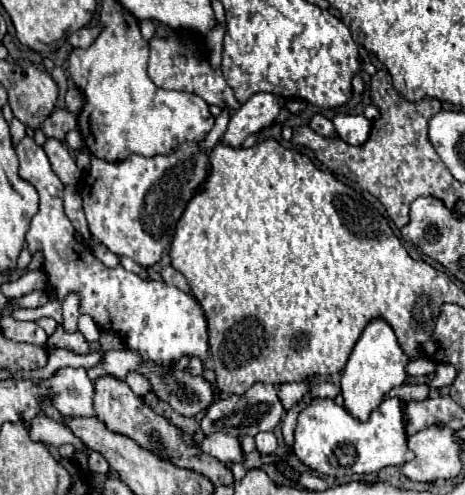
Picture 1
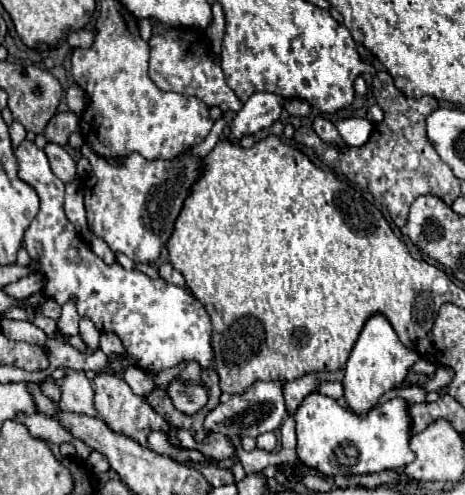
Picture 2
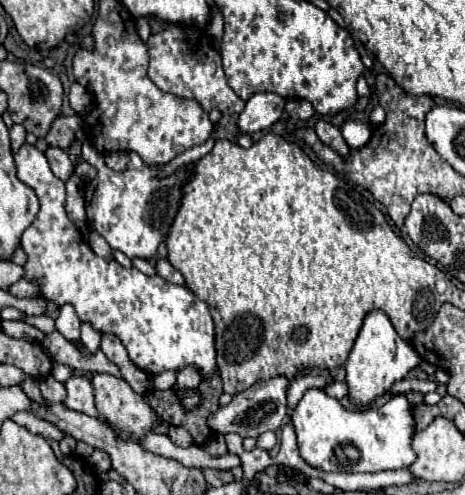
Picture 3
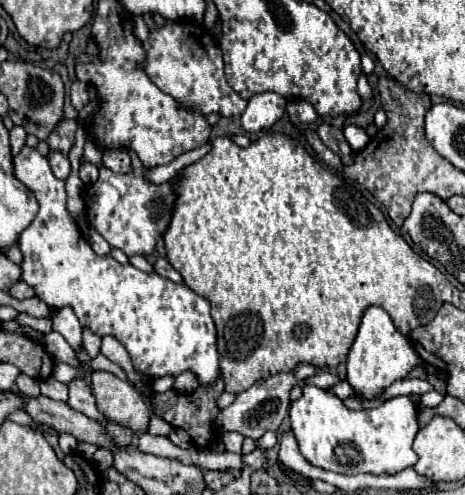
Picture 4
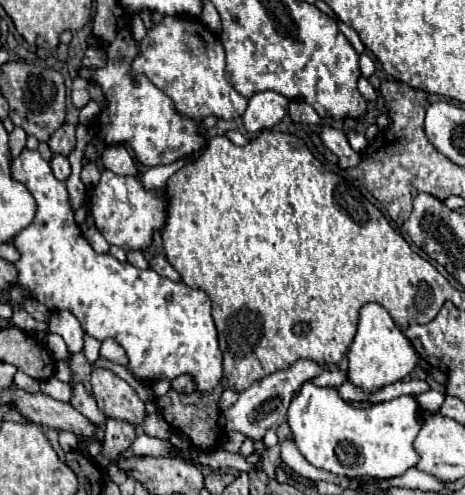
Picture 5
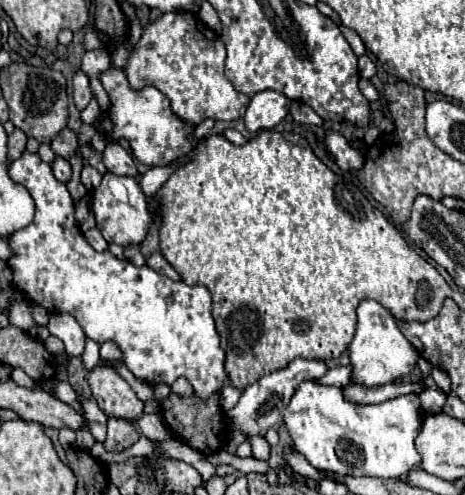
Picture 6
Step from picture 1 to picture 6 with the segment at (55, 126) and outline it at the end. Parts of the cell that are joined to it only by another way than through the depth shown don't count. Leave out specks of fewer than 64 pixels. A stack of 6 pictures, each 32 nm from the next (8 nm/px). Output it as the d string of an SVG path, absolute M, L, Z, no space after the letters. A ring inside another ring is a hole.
M66 128L60 132L60 136L50 144L52 150L62 156L64 160L72 160L80 150L78 150L78 138Z

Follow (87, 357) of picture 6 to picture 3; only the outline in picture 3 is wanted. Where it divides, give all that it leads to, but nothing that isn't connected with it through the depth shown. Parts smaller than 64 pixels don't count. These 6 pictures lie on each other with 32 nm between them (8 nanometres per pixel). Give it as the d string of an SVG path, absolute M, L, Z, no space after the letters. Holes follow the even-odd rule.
M82 324L82 346L90 352L96 354L100 348L100 334L92 330L90 324Z

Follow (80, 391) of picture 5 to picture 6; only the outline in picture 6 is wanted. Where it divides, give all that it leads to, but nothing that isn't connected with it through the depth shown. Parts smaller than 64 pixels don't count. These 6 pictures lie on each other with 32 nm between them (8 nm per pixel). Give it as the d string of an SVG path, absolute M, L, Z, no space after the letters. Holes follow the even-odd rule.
M80 398L80 402L82 402L82 406L84 406L84 412L86 412L86 418L88 420L94 420L94 422L100 422L100 424L106 424L108 422L108 416L98 408L98 404L96 404L96 400L82 400Z

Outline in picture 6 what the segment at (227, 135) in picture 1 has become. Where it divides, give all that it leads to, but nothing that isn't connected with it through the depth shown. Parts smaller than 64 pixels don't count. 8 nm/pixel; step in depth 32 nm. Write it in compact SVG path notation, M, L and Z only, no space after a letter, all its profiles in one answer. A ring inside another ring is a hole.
M264 90L254 94L254 98L250 100L250 106L244 114L244 122L250 132L270 130L276 124L280 124L288 112L290 112L290 98L286 98L282 92L276 90Z

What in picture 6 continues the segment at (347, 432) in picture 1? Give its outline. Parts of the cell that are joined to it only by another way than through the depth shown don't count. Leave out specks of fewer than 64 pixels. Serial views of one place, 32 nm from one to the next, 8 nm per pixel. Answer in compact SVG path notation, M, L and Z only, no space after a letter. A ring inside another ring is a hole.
M304 380L296 388L284 410L284 426L294 448L320 470L332 470L346 476L400 478L420 464L414 440L422 428L422 408L418 394L398 396L382 404L348 402L342 388L324 386L316 380Z

